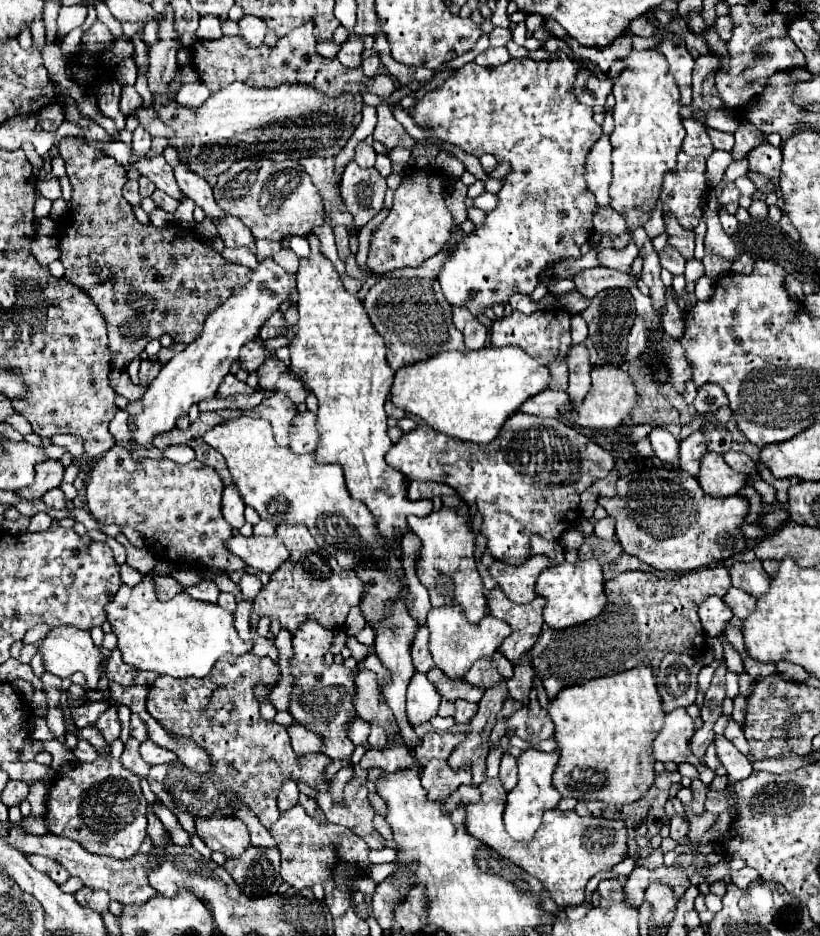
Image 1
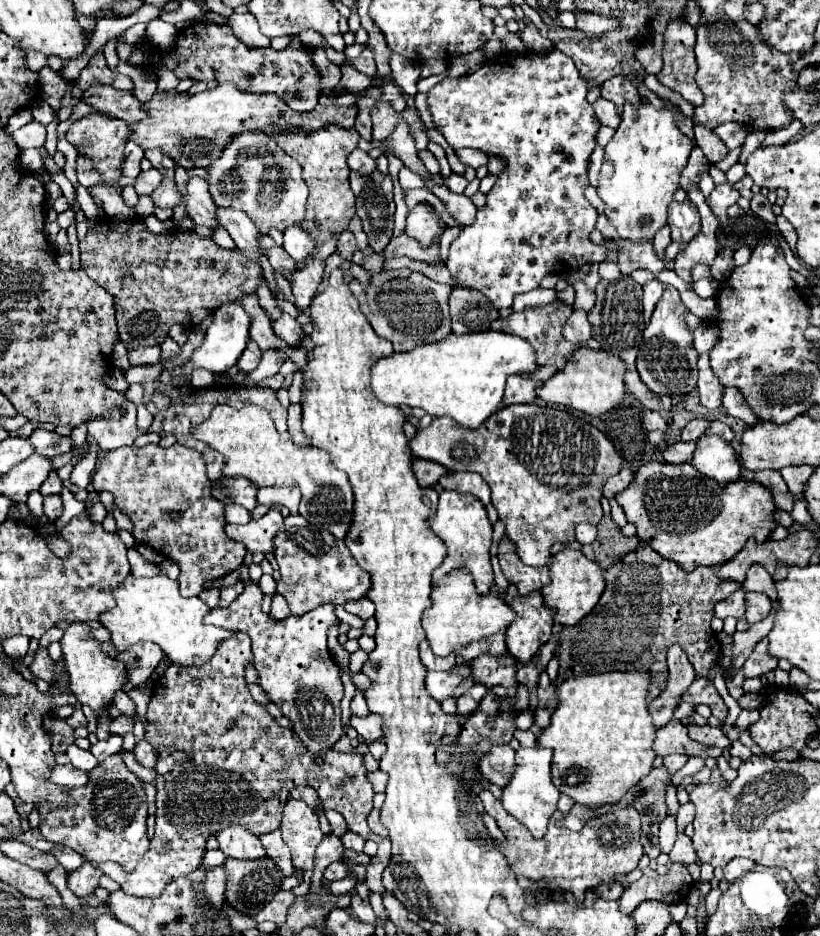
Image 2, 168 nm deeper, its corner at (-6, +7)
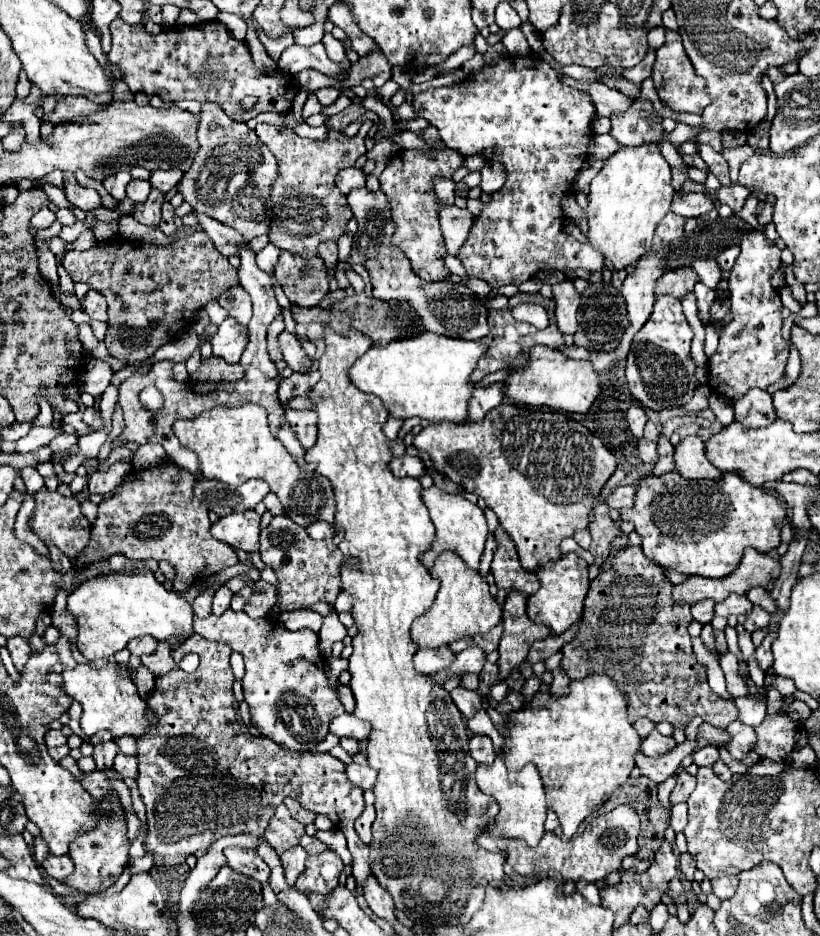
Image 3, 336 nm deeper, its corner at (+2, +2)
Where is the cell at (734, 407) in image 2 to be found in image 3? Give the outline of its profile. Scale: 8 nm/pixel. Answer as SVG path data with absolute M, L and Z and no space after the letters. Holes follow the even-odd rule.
M752 388L740 400L734 400L734 418L746 428L764 428L776 420L772 396L766 390Z

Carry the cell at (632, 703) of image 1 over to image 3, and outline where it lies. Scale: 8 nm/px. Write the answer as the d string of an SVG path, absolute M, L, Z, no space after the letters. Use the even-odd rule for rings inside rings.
M586 676L584 680L570 682L568 688L570 692L560 698L554 698L550 692L538 692L526 708L512 712L508 720L510 732L504 744L504 760L508 762L510 770L516 770L528 762L536 764L546 790L548 808L558 814L566 838L574 836L582 820L598 810L612 796L612 792L630 778L630 772L636 766L636 752L640 752L642 744L642 738L628 720L626 696L618 690L618 684L610 676Z

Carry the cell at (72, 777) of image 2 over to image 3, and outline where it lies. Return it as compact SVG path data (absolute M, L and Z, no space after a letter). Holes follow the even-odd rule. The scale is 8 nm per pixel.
M100 770L84 772L84 774L78 778L78 782L80 782L82 788L84 788L86 792L90 792L90 796L96 798L96 800L102 800L104 794L112 790L112 784L110 784L108 776L106 776L104 772L100 772Z

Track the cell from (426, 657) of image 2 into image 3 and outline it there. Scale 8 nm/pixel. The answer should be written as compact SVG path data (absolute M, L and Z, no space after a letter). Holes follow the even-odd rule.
M448 646L440 648L424 648L414 654L414 668L420 674L432 674L440 668L446 668L454 658L454 652Z

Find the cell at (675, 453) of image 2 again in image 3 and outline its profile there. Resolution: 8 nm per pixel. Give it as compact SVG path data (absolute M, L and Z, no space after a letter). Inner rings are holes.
M640 438L638 440L638 456L640 456L642 462L656 462L658 460L658 446L656 446L656 442Z

